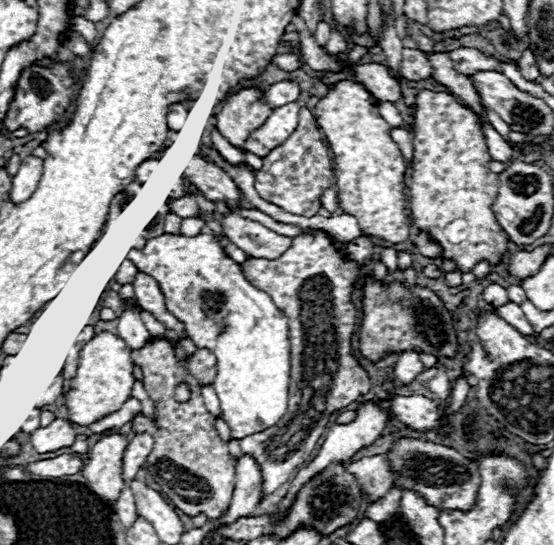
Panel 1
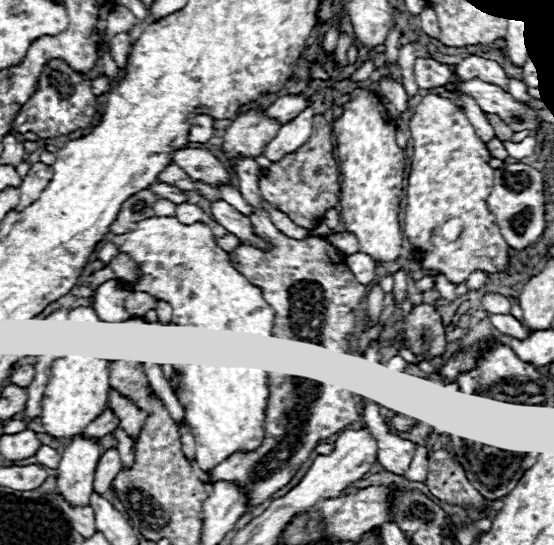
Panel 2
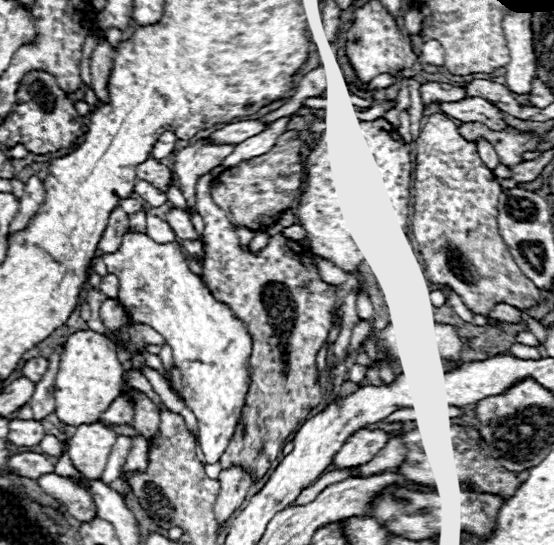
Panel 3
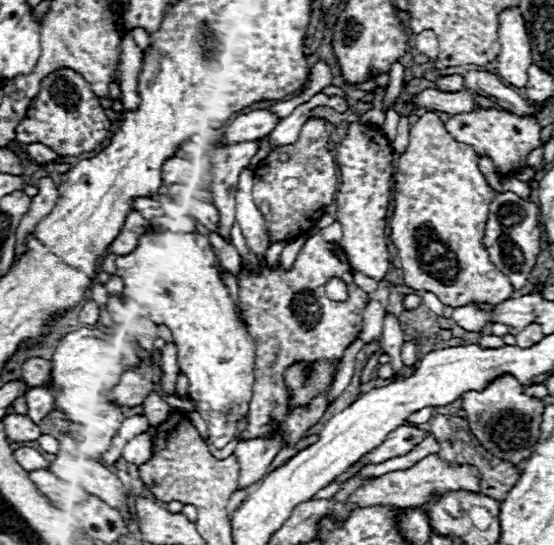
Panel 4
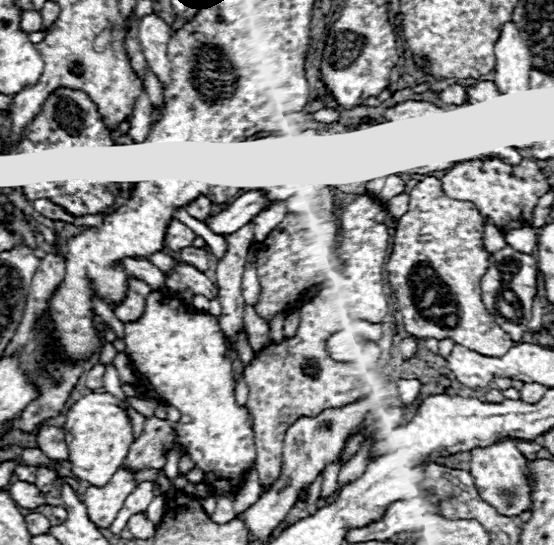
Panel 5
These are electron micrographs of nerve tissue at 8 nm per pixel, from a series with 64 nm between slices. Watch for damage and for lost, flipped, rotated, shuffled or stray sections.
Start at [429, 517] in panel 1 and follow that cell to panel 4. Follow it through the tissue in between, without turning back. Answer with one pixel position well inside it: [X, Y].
[415, 524]

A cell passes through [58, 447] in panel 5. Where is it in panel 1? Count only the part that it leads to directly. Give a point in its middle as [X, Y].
[14, 345]

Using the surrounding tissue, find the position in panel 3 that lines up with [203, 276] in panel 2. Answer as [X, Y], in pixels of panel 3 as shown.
[186, 302]

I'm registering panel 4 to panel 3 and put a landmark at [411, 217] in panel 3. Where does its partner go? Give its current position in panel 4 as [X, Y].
[393, 224]

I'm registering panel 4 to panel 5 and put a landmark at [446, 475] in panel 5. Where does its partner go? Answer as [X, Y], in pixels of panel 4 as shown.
[446, 420]

